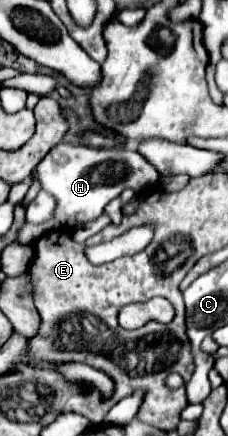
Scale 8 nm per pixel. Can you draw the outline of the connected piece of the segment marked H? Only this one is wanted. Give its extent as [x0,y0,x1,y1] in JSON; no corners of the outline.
[17,144,159,244]

